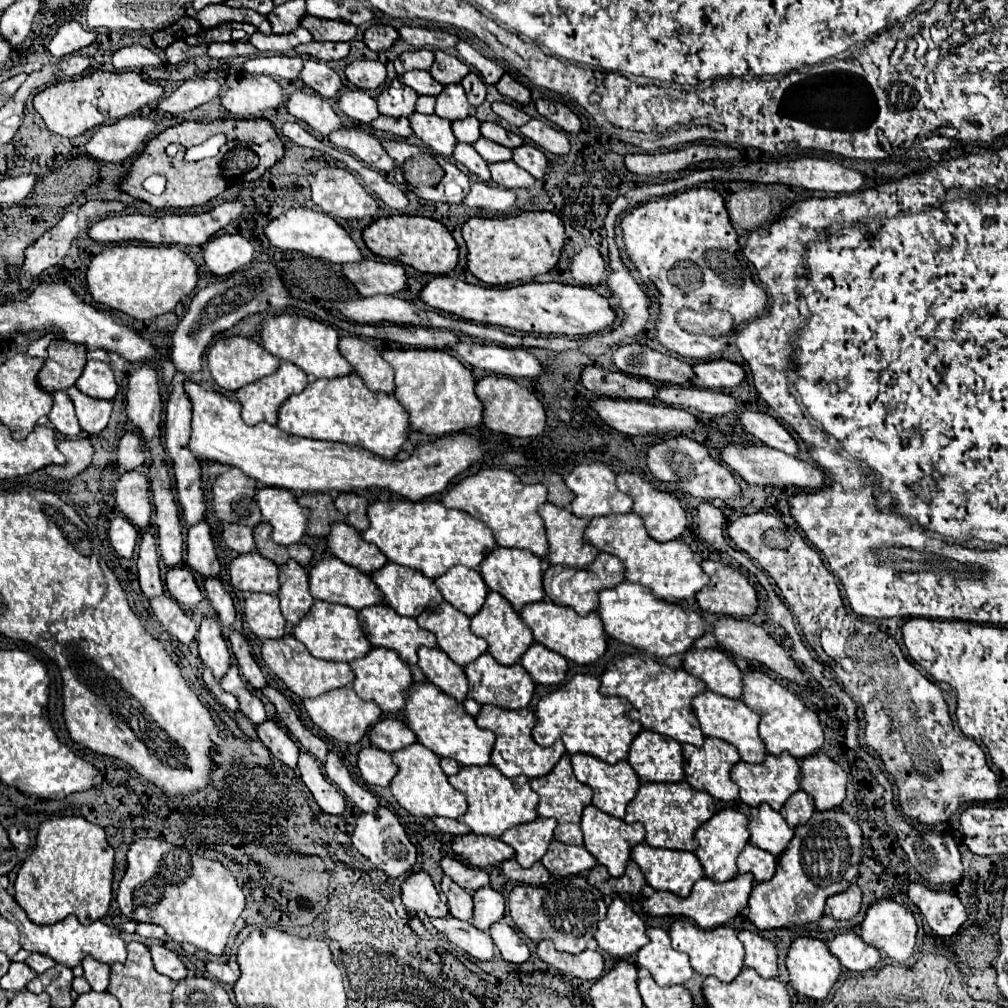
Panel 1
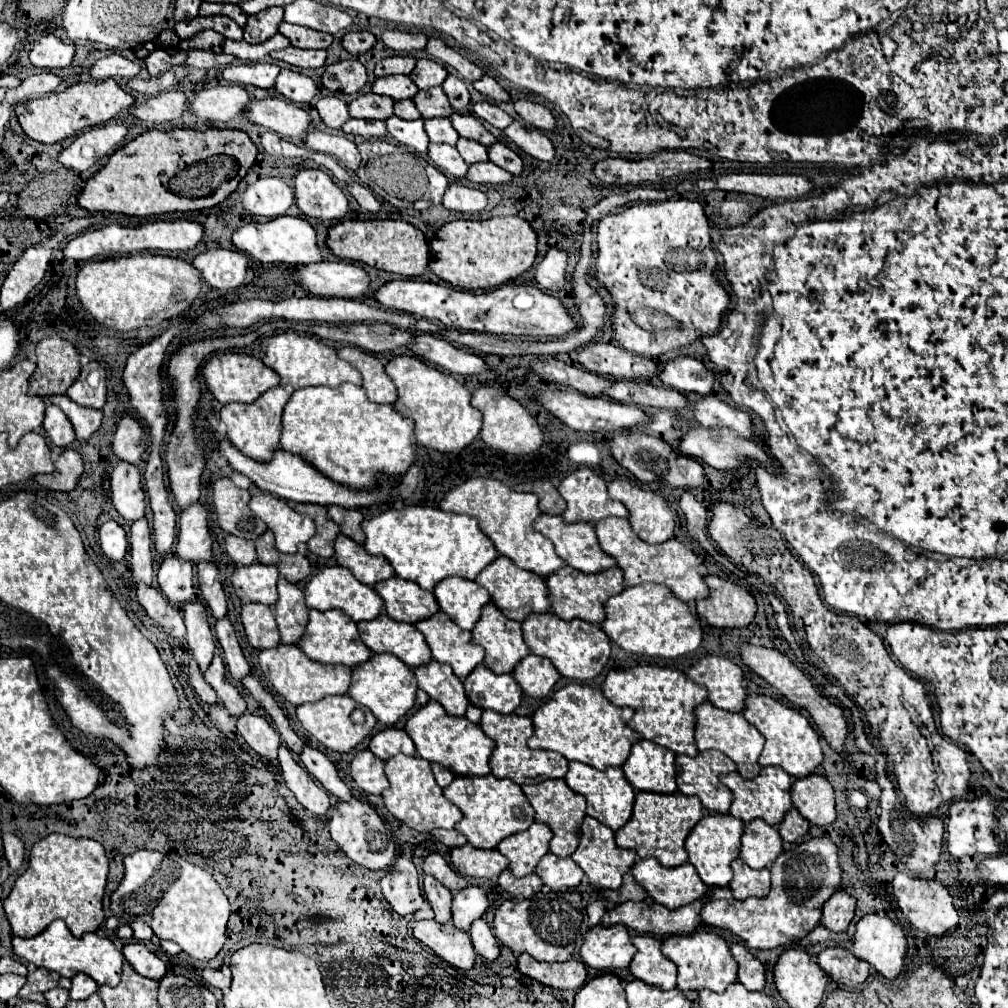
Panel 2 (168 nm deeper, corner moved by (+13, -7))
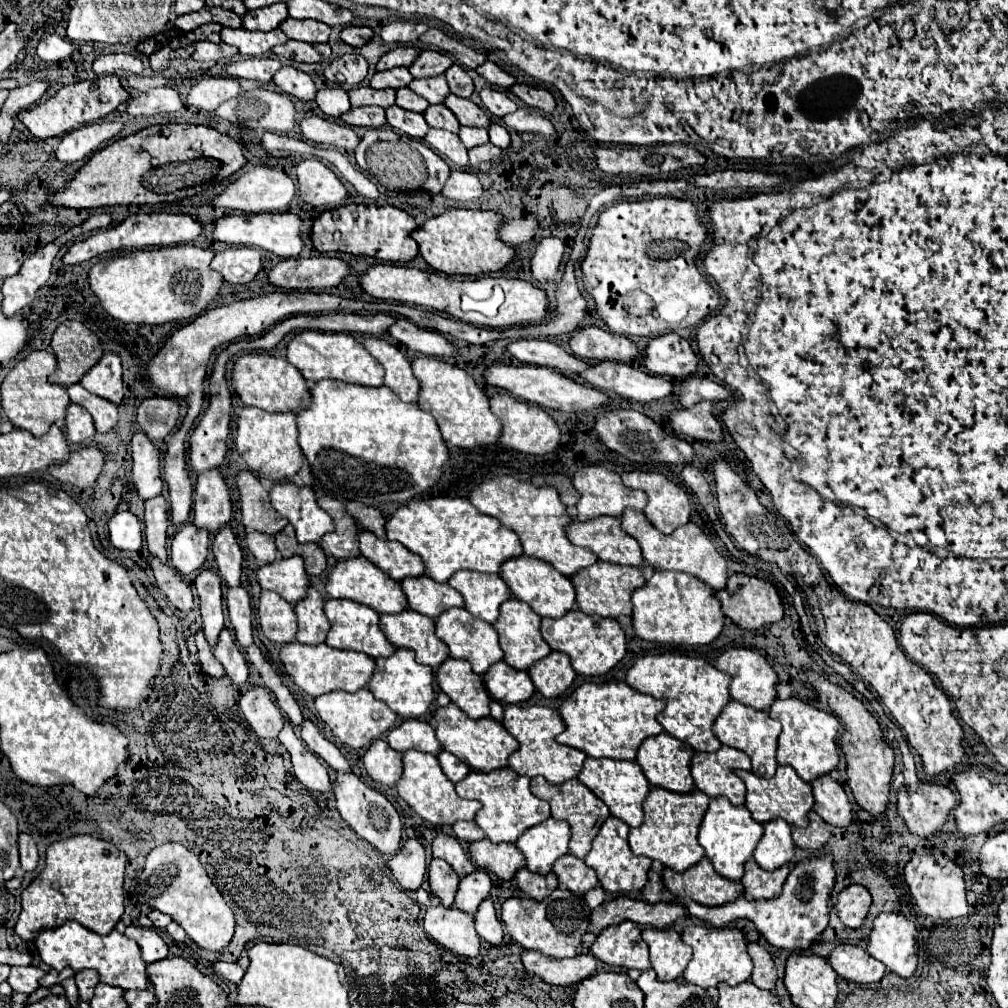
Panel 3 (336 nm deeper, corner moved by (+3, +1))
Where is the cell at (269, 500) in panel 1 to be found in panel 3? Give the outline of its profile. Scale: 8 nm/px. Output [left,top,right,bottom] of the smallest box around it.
[270,482,334,544]

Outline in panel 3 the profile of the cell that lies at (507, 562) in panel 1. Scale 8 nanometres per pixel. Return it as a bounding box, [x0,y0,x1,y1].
[500,556,576,616]

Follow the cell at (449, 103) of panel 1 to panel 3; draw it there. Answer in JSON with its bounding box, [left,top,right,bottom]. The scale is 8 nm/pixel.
[408,76,448,104]

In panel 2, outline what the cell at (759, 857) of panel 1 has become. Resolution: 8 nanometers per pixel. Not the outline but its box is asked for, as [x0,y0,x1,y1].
[730,858,770,900]

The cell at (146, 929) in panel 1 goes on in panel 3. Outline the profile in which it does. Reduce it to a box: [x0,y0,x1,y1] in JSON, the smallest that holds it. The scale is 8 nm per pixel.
[148,910,172,930]

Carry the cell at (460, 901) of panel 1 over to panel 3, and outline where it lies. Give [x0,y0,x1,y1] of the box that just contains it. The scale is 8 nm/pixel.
[428,858,460,908]

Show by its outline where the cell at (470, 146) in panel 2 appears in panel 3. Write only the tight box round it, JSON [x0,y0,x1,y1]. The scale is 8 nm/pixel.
[458,126,488,148]

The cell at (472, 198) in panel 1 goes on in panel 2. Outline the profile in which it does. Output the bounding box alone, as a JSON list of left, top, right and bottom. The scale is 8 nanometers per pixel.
[442,182,488,214]

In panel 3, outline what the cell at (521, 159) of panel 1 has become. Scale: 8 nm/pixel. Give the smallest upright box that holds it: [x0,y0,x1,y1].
[488,124,510,150]

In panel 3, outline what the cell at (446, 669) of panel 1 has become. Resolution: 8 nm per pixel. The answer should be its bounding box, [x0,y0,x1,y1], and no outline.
[436,658,492,720]

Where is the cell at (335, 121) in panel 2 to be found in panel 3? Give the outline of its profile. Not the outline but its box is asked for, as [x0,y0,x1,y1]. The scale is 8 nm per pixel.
[316,86,350,118]

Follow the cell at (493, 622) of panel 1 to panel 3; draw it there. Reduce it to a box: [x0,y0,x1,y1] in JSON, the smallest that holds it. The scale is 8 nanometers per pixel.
[494,598,550,670]

